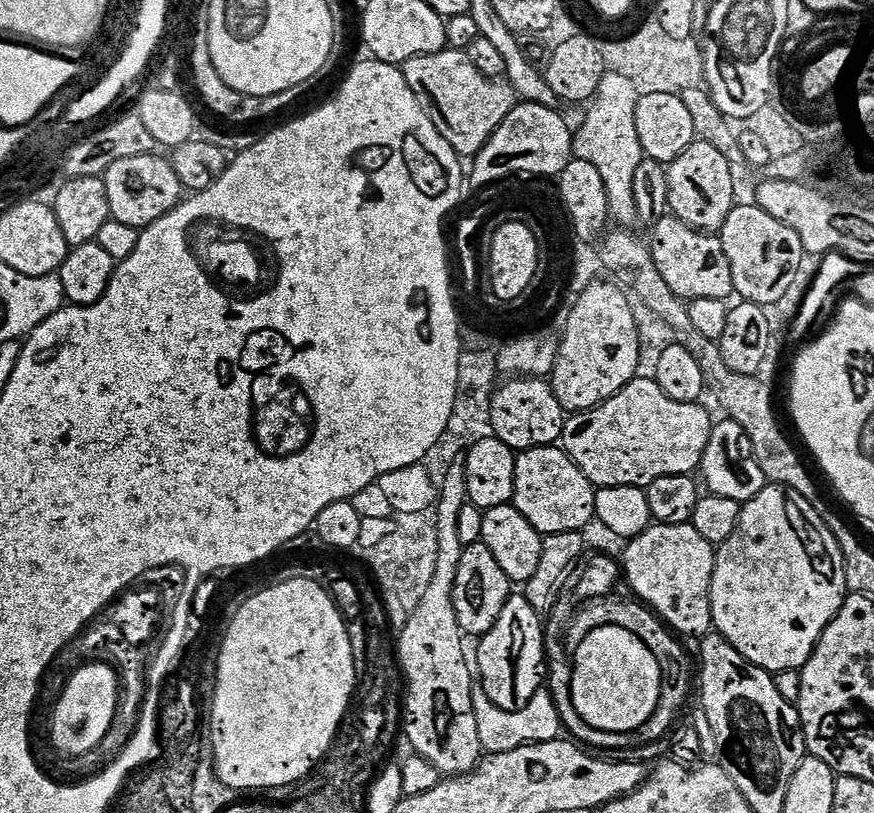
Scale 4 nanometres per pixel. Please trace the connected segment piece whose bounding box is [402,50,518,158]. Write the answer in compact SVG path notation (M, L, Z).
M443 50L412 57L402 65L402 71L406 78L406 86L414 90L422 110L426 110L430 122L434 122L438 134L442 134L442 138L450 142L450 146L460 157L473 158L482 151L491 136L502 126L503 120L517 106L518 99L507 79L484 76L482 70L478 70L478 66L470 62L467 51L450 51Z

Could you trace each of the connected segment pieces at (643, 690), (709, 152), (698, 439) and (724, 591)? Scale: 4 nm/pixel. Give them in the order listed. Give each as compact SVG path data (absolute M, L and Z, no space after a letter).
M604 624L575 645L572 694L578 714L592 728L604 732L638 731L656 713L662 673L660 663L635 632Z
M697 139L675 161L669 163L667 169L669 213L698 232L719 233L730 210L736 205L734 168L729 160L714 146L710 146L707 140Z
M637 378L597 408L569 415L564 421L559 443L567 456L576 463L578 470L582 470L582 474L586 474L586 478L597 489L634 486L647 490L658 478L674 474L686 476L699 469L714 423L714 417L702 405L700 402L678 402L662 391L655 379Z
M768 484L757 496L743 501L734 534L716 548L712 575L712 627L738 654L773 674L803 668L848 594L842 550L802 494Z

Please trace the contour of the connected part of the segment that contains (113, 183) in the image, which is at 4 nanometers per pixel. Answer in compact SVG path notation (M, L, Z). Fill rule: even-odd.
M151 154L122 158L106 169L102 175L106 198L110 198L111 219L139 230L148 228L158 218L170 214L182 199L182 187L171 159Z

